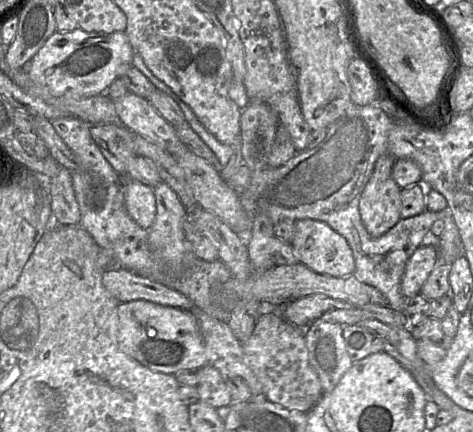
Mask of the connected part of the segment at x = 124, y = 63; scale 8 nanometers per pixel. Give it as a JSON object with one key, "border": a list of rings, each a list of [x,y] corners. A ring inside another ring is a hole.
{"border":[[[56,31],[22,69],[56,96],[92,96],[105,93],[115,79],[134,66],[133,55],[125,32]]]}

